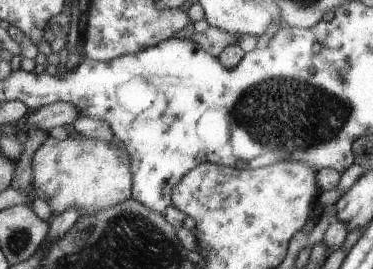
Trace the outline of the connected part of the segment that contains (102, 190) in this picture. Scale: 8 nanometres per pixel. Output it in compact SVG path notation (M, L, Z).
M49 135L33 154L32 172L36 197L49 201L52 217L69 206L79 206L81 216L95 214L132 197L130 157L119 141L110 144L85 136L58 140Z

